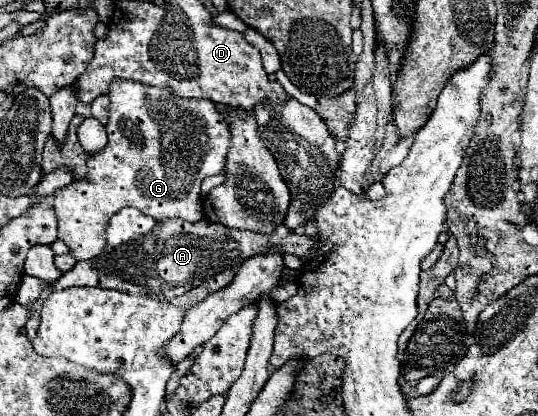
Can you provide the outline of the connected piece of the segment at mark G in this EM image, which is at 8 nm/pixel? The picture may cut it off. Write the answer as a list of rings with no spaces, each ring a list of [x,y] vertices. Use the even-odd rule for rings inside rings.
[[[120,78],[110,84],[110,120],[106,124],[106,132],[106,148],[88,156],[86,178],[74,180],[66,188],[54,192],[58,238],[70,246],[70,254],[76,260],[90,260],[104,250],[108,220],[124,206],[134,206],[158,222],[180,218],[194,224],[202,220],[200,184],[206,176],[220,174],[224,170],[226,152],[230,148],[228,124],[210,100],[182,98],[162,88]]]

